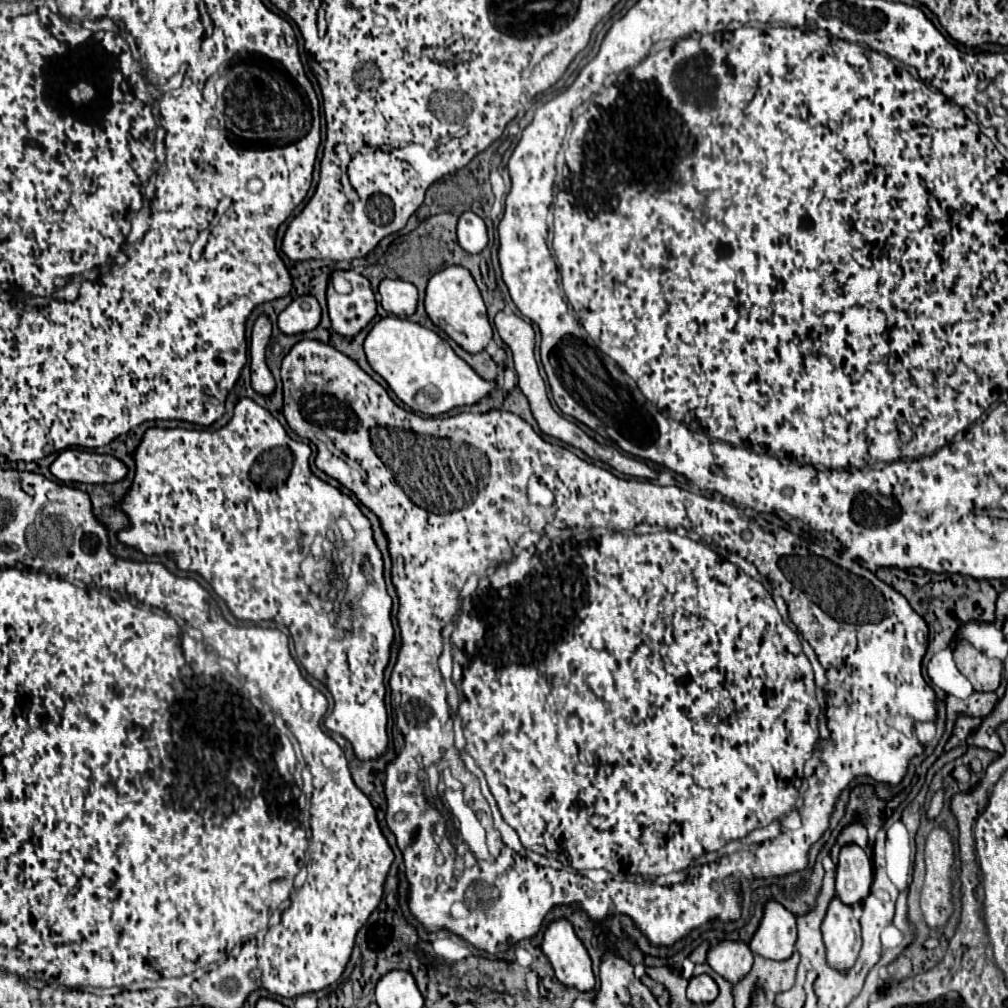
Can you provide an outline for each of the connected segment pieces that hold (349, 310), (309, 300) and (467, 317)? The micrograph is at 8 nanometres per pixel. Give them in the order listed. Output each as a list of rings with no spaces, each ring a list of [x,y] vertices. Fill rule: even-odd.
[[[339,271],[341,277],[345,277],[351,283],[351,293],[337,293],[333,285],[327,285],[327,307],[329,307],[329,319],[333,331],[339,335],[357,335],[377,313],[375,295],[371,291],[369,281],[349,271]]]
[[[303,295],[293,299],[287,309],[283,309],[279,313],[279,329],[287,335],[295,335],[295,333],[305,333],[311,331],[319,325],[321,319],[321,307],[317,303],[315,297],[311,295]]]
[[[447,267],[435,273],[427,283],[425,309],[435,327],[445,331],[457,345],[461,345],[469,353],[479,353],[493,339],[493,329],[487,319],[487,309],[481,299],[481,293],[471,277],[471,273],[463,267]]]

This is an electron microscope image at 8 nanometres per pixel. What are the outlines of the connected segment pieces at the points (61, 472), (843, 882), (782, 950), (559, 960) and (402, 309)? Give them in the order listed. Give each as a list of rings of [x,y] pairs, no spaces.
[[[83,449],[61,451],[49,469],[63,483],[115,483],[127,475],[119,459]]]
[[[855,843],[841,847],[835,871],[835,889],[839,899],[847,905],[863,901],[869,893],[871,881],[873,881],[873,867],[865,851]]]
[[[767,901],[763,905],[763,919],[749,943],[751,951],[775,961],[787,959],[795,949],[795,939],[795,915],[779,901]]]
[[[553,919],[547,925],[541,951],[551,961],[555,975],[563,985],[575,987],[579,991],[593,989],[595,977],[591,971],[591,959],[581,939],[575,935],[569,919]]]
[[[383,279],[379,285],[381,305],[397,317],[409,317],[417,309],[417,287],[403,279]]]

